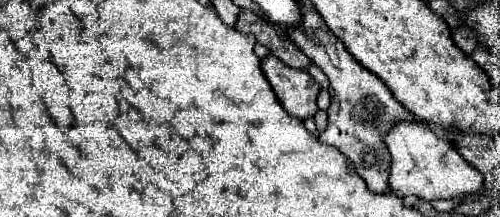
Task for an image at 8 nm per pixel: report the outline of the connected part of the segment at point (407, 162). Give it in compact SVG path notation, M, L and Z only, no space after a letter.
M396 123L396 127L384 137L384 143L392 157L390 189L398 197L416 195L426 201L434 199L462 199L482 189L482 175L476 171L456 149L454 143L438 139L426 123Z

